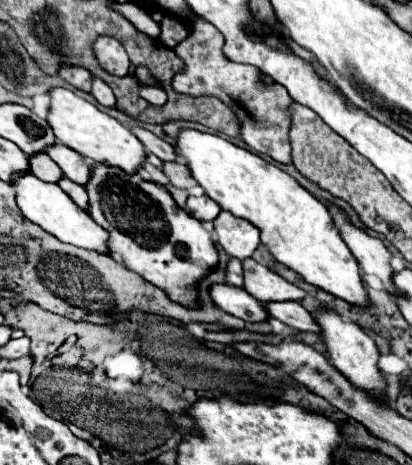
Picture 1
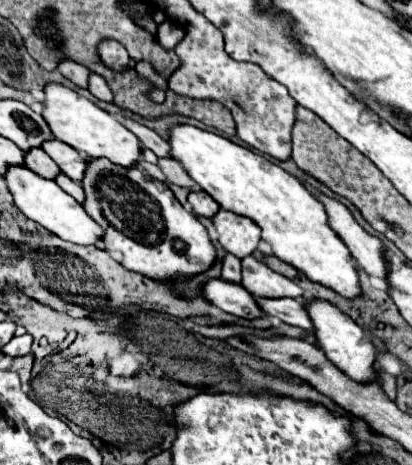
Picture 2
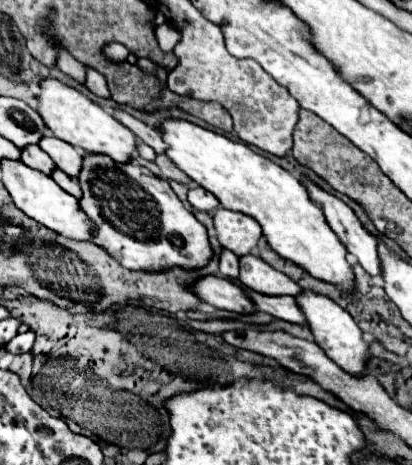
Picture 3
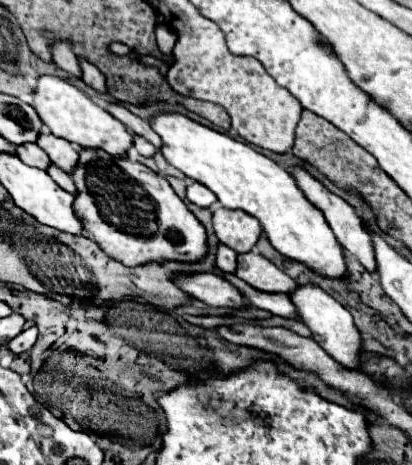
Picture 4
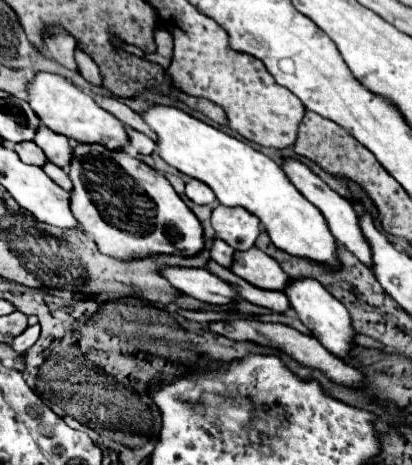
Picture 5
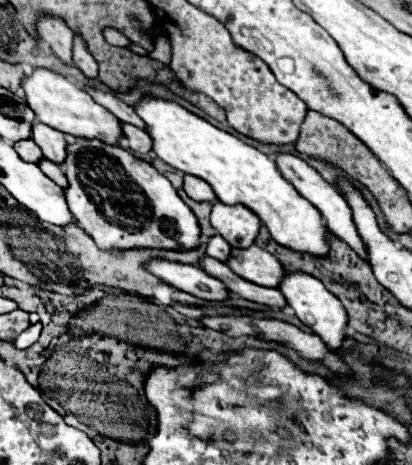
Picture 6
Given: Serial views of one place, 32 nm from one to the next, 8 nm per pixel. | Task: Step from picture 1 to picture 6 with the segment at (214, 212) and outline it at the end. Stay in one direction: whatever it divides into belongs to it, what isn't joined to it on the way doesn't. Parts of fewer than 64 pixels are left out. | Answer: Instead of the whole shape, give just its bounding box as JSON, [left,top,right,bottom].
[184,174,216,202]

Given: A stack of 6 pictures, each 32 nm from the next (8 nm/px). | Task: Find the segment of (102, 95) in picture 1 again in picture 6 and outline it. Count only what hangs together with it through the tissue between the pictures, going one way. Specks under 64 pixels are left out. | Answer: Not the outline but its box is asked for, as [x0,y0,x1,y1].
[72,34,98,78]

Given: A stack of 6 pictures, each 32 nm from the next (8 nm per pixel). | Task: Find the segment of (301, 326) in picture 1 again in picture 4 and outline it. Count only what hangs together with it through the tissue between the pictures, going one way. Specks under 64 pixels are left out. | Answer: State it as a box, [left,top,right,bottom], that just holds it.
[214,268,298,318]

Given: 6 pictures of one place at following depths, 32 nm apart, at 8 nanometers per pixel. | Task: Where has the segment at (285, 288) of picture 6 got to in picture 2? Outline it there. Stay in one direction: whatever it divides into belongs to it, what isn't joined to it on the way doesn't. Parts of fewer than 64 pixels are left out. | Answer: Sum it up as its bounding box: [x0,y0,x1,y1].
[302,298,376,382]

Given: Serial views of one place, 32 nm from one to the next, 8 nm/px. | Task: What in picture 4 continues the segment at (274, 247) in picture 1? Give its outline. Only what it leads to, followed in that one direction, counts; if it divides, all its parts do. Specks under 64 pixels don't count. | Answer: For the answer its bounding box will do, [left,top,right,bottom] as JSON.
[148,112,346,278]

